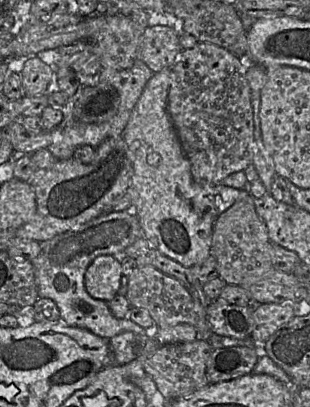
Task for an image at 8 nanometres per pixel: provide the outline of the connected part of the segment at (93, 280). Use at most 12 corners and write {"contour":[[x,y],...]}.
{"contour":[[98,256],[85,272],[85,290],[108,302],[118,293],[118,259]]}

